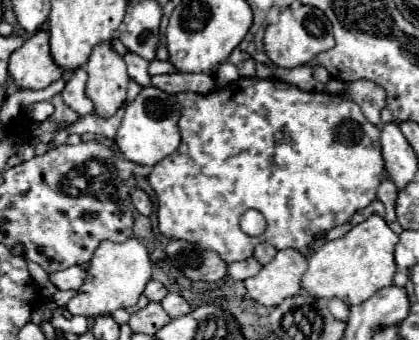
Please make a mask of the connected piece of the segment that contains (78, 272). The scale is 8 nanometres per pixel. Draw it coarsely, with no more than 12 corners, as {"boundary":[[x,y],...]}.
{"boundary":[[79,265],[51,273],[57,289],[79,289],[87,271]]}

